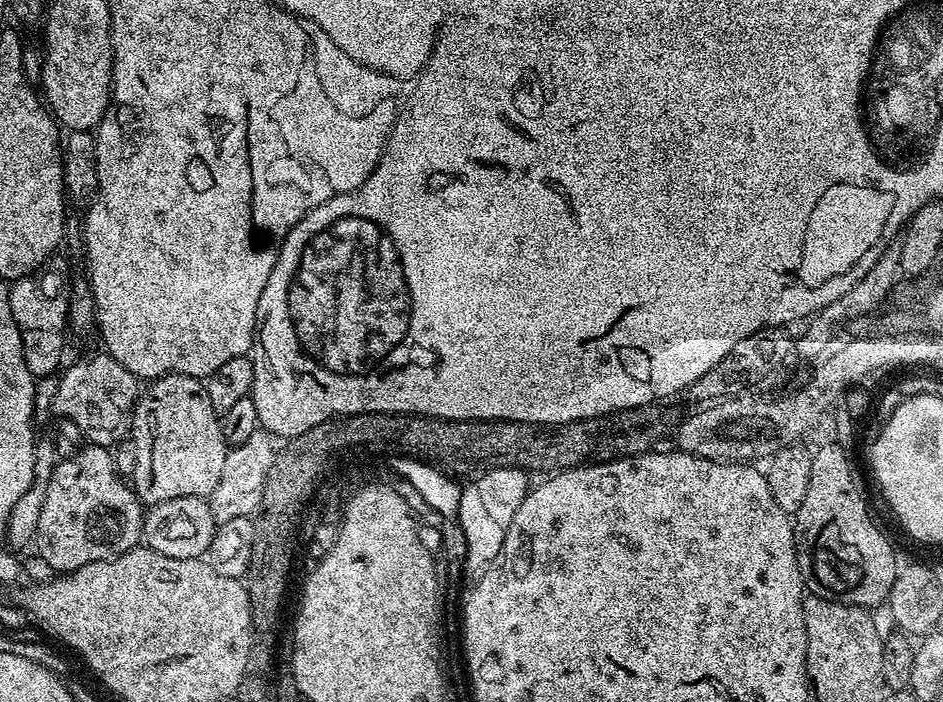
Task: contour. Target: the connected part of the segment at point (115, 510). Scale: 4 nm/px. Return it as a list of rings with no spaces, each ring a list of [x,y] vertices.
[[[97,444],[82,448],[53,467],[41,502],[34,548],[56,574],[76,572],[87,564],[113,560],[115,556],[131,552],[142,540],[140,504],[135,494],[116,480],[120,478],[114,469],[113,453]]]

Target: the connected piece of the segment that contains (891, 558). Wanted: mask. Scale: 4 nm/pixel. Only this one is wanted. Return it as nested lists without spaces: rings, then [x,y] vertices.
[[[837,443],[812,453],[810,486],[802,506],[794,514],[798,533],[796,561],[800,578],[811,595],[871,609],[872,604],[883,605],[887,601],[898,563],[891,542],[872,521],[864,480],[848,455],[849,449]]]

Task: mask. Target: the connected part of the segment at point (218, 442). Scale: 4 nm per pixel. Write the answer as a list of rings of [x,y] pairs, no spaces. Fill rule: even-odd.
[[[169,374],[160,377],[151,388],[152,428],[156,433],[152,436],[152,453],[148,456],[148,472],[152,475],[148,480],[149,505],[164,504],[167,500],[183,496],[204,496],[211,493],[224,469],[226,445],[222,420],[214,406],[210,406],[210,394],[205,381],[195,376]]]

